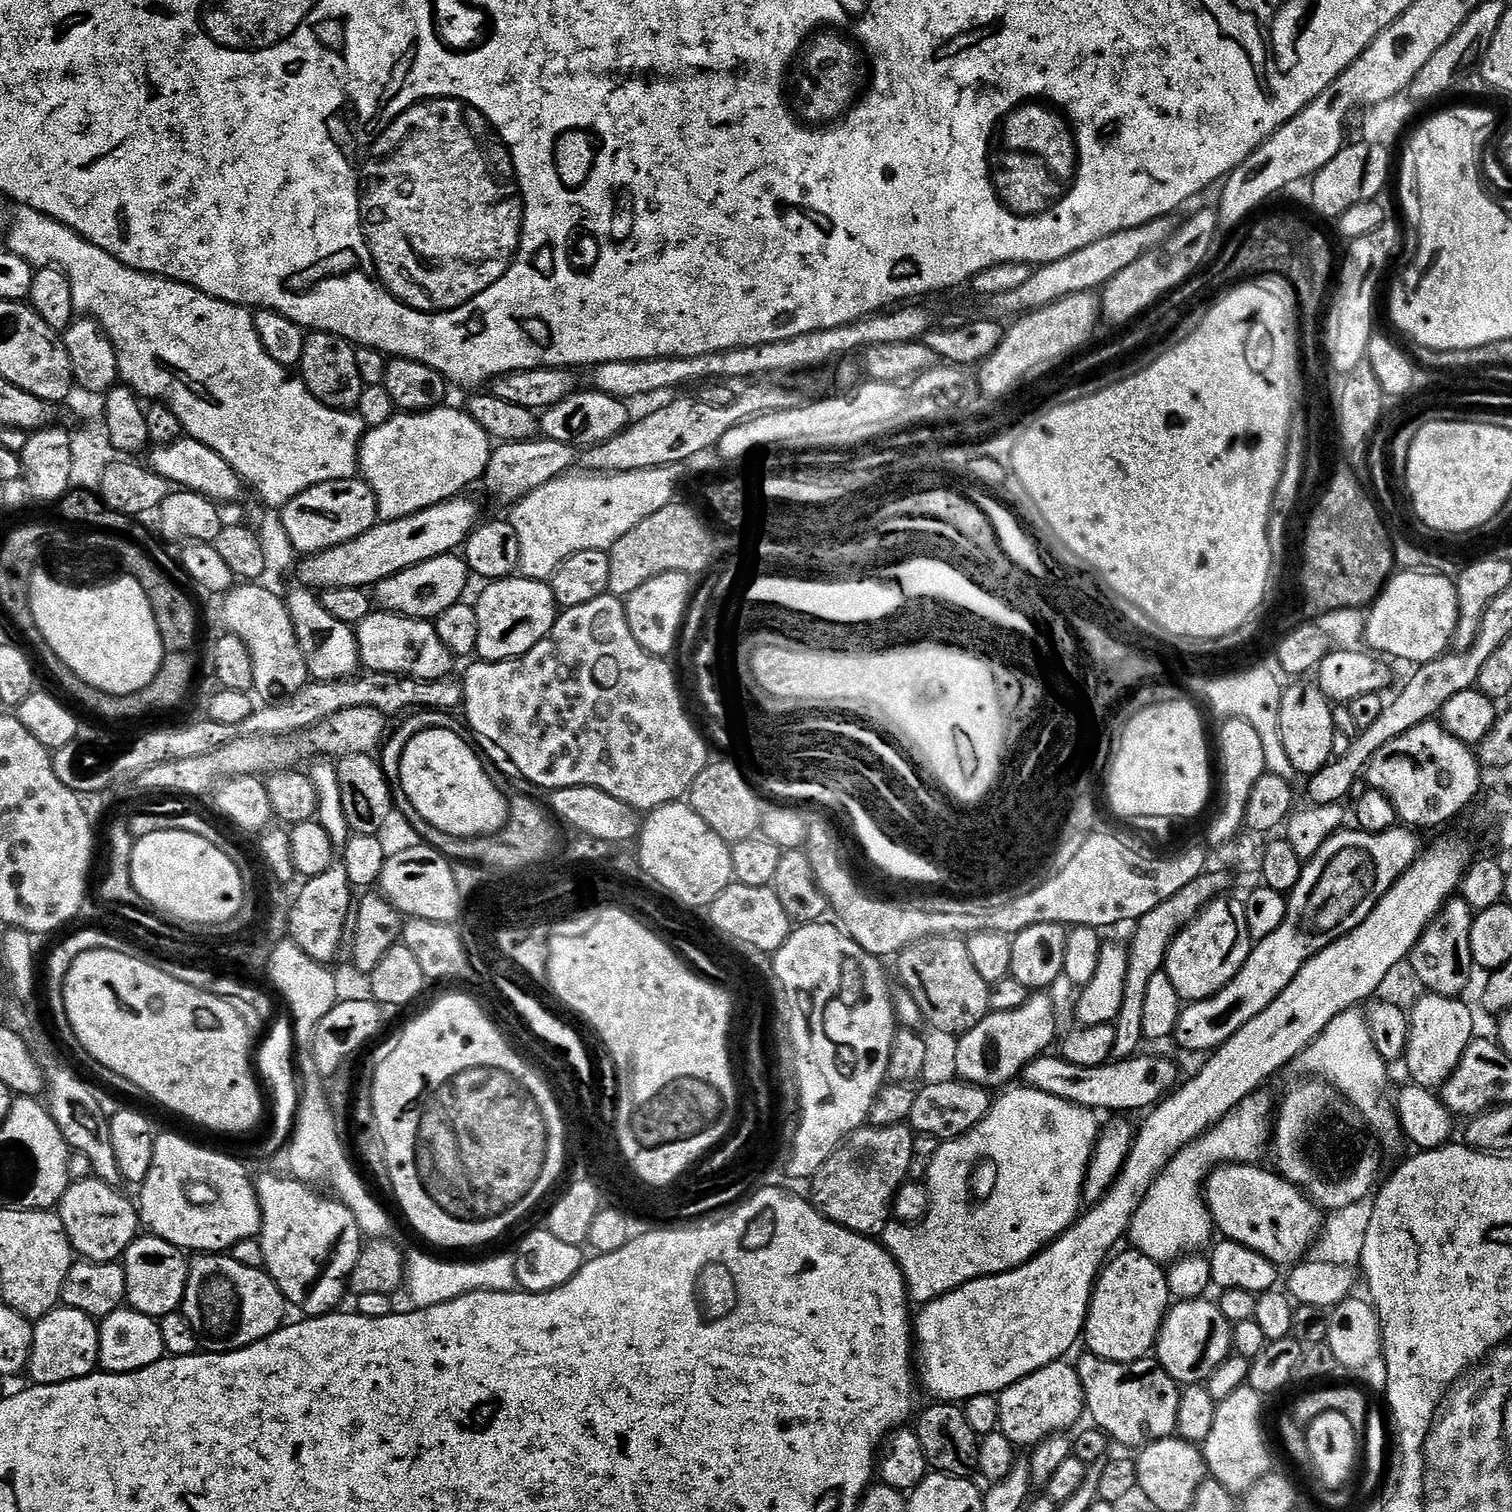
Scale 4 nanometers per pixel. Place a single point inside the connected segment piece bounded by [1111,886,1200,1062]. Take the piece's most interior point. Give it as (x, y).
(1147, 950)

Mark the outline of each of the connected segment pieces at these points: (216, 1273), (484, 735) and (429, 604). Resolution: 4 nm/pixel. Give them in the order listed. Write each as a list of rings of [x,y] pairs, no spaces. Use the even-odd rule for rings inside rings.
[[[200,1254],[189,1263],[182,1311],[197,1337],[229,1349],[245,1348],[274,1334],[285,1323],[286,1301],[264,1268],[242,1266],[231,1254]]]
[[[605,594],[586,602],[582,606],[565,608],[557,615],[554,626],[546,638],[542,638],[526,654],[516,656],[512,660],[480,660],[475,662],[464,672],[462,677],[463,703],[462,711],[468,715],[468,724],[488,744],[493,744],[526,779],[540,788],[555,790],[570,787],[596,787],[604,791],[618,802],[626,803],[636,810],[637,813],[647,814],[654,808],[661,808],[663,804],[675,804],[687,797],[694,778],[702,774],[702,770],[709,767],[708,748],[704,745],[704,736],[701,730],[692,732],[688,721],[684,720],[680,710],[680,704],[673,691],[678,682],[678,676],[672,673],[672,668],[665,659],[656,662],[652,657],[635,641],[627,624],[625,612],[625,601],[619,596]],[[536,712],[584,712],[584,720],[552,720],[552,724],[540,724],[540,732],[536,732]]]
[[[463,555],[435,556],[390,578],[379,580],[374,586],[374,600],[385,612],[395,612],[410,619],[432,622],[442,614],[442,610],[448,610],[450,606],[460,603],[460,595],[468,575],[468,563],[464,561]]]

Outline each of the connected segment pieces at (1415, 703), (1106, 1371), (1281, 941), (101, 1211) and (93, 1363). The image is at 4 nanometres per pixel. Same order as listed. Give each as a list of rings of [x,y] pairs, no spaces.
[[[1477,625],[1474,630],[1475,638],[1472,638],[1471,644],[1466,650],[1461,652],[1452,652],[1440,656],[1430,663],[1421,665],[1417,672],[1403,688],[1402,692],[1395,698],[1394,703],[1388,703],[1380,714],[1345,747],[1340,754],[1340,758],[1335,757],[1329,763],[1316,772],[1310,779],[1311,790],[1320,798],[1321,803],[1339,803],[1348,795],[1359,776],[1365,771],[1365,767],[1371,756],[1384,746],[1390,739],[1397,737],[1398,734],[1405,733],[1435,717],[1440,709],[1443,709],[1446,701],[1454,694],[1471,691],[1478,681],[1479,672],[1485,662],[1495,652],[1497,643],[1488,642],[1488,632]]]
[[[1089,1352],[1082,1354],[1074,1367],[1082,1382],[1085,1409],[1106,1433],[1118,1443],[1134,1448],[1167,1439],[1175,1433],[1181,1389],[1169,1369],[1162,1367],[1159,1360],[1147,1356],[1130,1363],[1118,1363]]]
[[[1393,826],[1385,832],[1344,832],[1336,830],[1322,842],[1311,857],[1306,860],[1300,877],[1292,890],[1287,893],[1284,920],[1272,933],[1259,937],[1251,945],[1248,956],[1231,982],[1218,990],[1207,1000],[1189,1003],[1183,1009],[1176,1023],[1174,1040],[1177,1040],[1188,1052],[1211,1053],[1220,1048],[1240,1028],[1270,1006],[1291,980],[1298,974],[1306,961],[1321,948],[1326,948],[1332,940],[1346,935],[1367,918],[1376,903],[1394,886],[1394,882],[1421,855],[1420,840],[1415,831],[1408,826]]]
[[[97,1178],[90,1180],[73,1179],[68,1190],[60,1199],[58,1211],[62,1226],[72,1243],[72,1251],[77,1257],[93,1260],[99,1264],[119,1261],[141,1231],[140,1214],[135,1203],[132,1204],[119,1192],[115,1183]]]
[[[57,1306],[42,1319],[35,1321],[32,1330],[32,1353],[28,1356],[26,1376],[33,1385],[70,1382],[97,1371],[100,1363],[100,1329],[91,1316]]]

